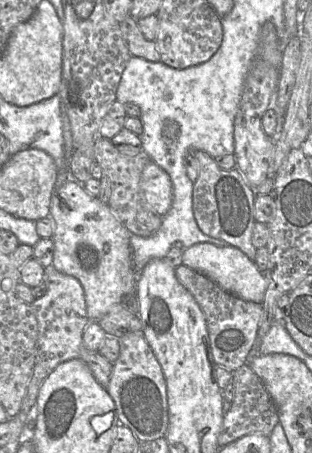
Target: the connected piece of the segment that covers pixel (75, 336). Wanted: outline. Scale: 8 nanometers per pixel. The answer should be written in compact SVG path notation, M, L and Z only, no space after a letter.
M53 265L44 268L43 281L47 291L44 296L35 299L30 304L38 322L37 361L51 372L62 362L80 359L88 366L97 382L106 389L110 381L113 363L98 351L88 350L83 344L83 331L90 320L86 312L82 285L75 277L55 270Z

